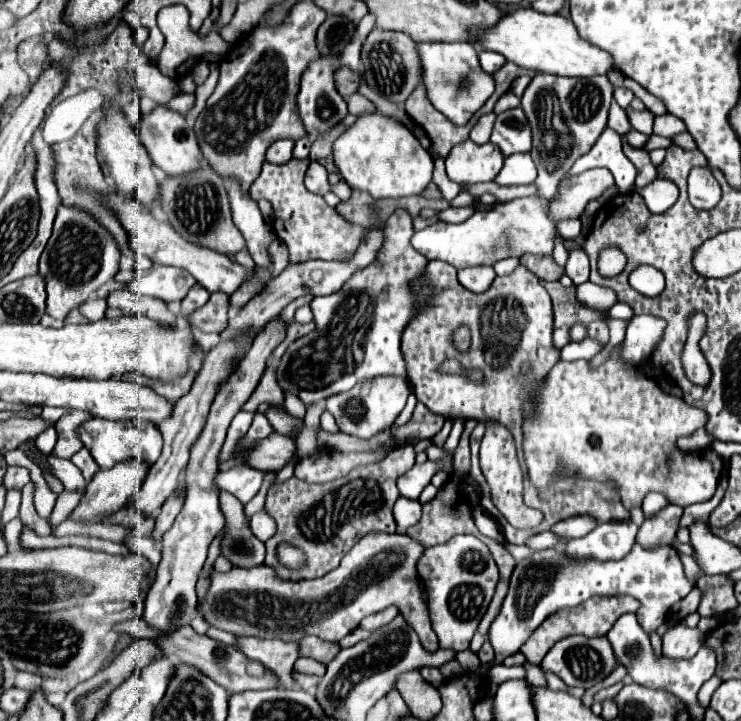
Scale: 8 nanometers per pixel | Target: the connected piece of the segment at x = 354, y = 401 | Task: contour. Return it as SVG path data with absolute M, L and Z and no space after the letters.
M379 376L375 380L365 380L365 384L357 384L355 388L347 392L329 396L327 410L333 414L341 432L363 438L363 440L371 440L373 436L393 428L397 416L405 408L409 392L411 388L407 386L407 380L395 378L395 376L387 376L387 378Z

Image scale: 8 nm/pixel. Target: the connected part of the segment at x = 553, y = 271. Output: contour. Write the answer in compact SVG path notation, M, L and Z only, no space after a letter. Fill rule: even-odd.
M521 256L521 264L535 272L541 280L559 280L565 274L565 268L559 266L553 256Z

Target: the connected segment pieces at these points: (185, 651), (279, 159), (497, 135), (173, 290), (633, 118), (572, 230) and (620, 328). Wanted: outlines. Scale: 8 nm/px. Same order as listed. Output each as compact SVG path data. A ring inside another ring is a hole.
M191 626L179 628L171 636L161 636L159 638L159 646L165 648L165 652L169 654L171 660L187 662L187 664L197 666L211 680L215 680L217 684L227 688L229 694L245 692L245 690L267 690L267 688L275 688L277 686L275 676L269 674L269 672L265 672L265 674L261 674L261 672L259 674L249 674L249 658L243 656L241 652L237 652L233 646L221 644L221 642L209 638L209 636L201 636Z
M277 140L275 144L271 144L271 148L267 150L267 160L273 164L285 164L287 160L291 160L291 150L293 150L293 140Z
M513 108L501 112L495 120L491 144L499 146L503 156L511 156L515 152L529 152L531 150L531 128L521 108Z
M157 266L149 274L131 280L129 290L159 298L163 302L175 302L175 300L183 300L193 284L195 278L189 276L189 272L185 272L183 268Z
M627 108L627 116L629 116L629 122L635 130L651 136L653 134L653 120L655 116L649 112L649 110L643 110L643 112L635 112L631 108Z
M563 220L559 222L559 234L565 238L573 238L581 232L581 220Z
M607 320L607 326L609 326L609 332L611 332L611 338L609 338L609 342L603 346L601 354L597 354L597 358L593 358L593 360L589 362L593 368L597 368L599 364L603 364L603 362L607 360L607 356L611 354L611 350L613 350L615 346L619 346L619 342L621 342L623 336L625 336L627 322L623 322L623 320Z

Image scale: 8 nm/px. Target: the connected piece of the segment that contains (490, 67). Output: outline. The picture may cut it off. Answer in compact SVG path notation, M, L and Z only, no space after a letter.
M481 50L479 60L481 60L481 68L489 74L497 72L505 64L505 58L501 54L495 54L495 52L489 52L489 50Z

